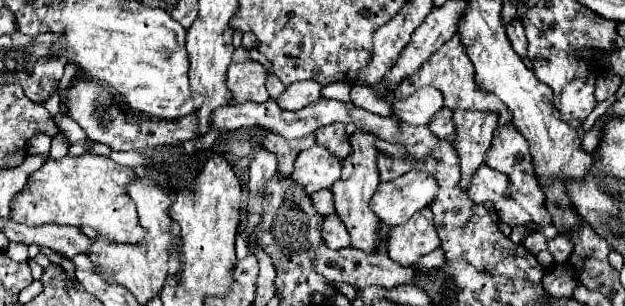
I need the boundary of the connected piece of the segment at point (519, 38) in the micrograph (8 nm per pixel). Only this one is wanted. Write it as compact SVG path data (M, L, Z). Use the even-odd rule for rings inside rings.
M512 21L512 25L506 25L506 33L508 33L508 39L514 45L512 49L518 53L518 57L526 57L528 51L526 51L526 35L524 35L522 23Z

